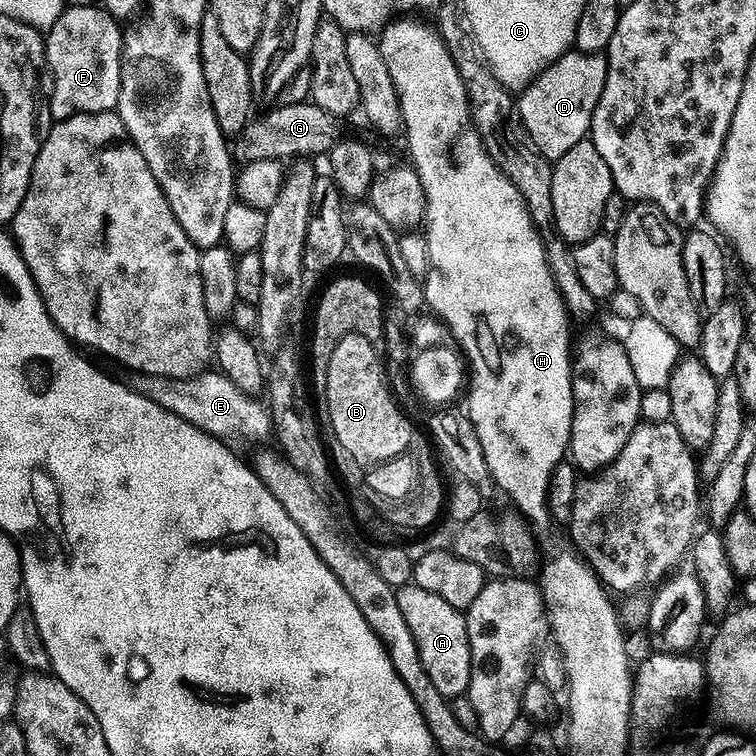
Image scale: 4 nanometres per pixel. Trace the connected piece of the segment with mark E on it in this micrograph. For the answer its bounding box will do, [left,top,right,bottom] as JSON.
[135,370,273,444]

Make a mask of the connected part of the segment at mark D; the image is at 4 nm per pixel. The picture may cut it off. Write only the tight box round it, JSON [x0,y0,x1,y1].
[514,50,608,162]

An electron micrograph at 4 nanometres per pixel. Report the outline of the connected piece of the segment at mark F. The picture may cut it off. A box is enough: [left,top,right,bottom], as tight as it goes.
[44,3,124,121]

